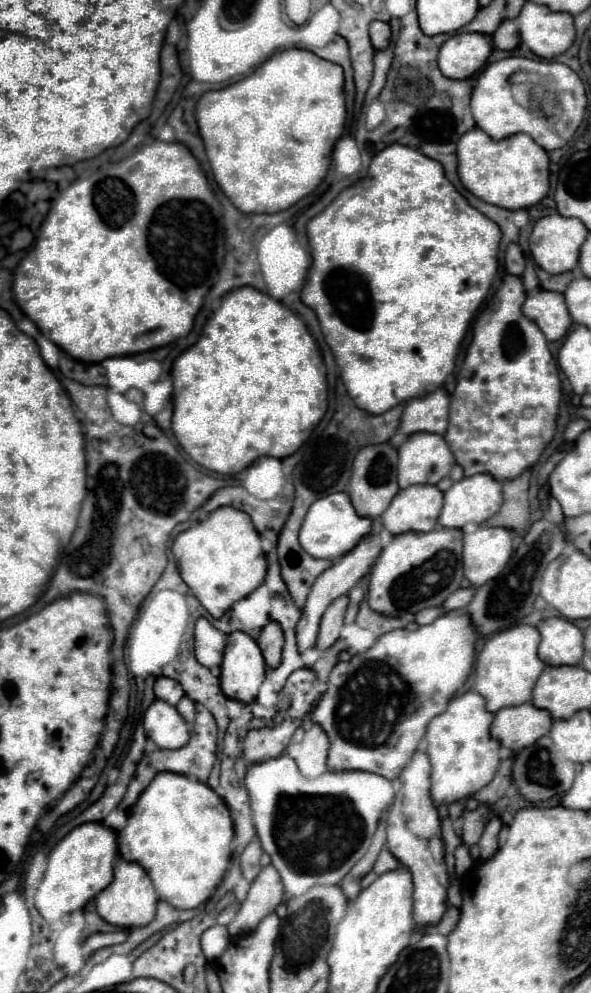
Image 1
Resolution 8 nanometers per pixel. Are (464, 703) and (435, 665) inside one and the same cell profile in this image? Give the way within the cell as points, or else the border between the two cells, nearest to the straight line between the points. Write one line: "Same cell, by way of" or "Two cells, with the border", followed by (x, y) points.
Two cells, with the border (429, 724), (429, 722), (431, 722), (431, 720), (435, 718), (435, 716), (442, 714), (447, 709), (447, 704), (450, 702), (450, 699), (461, 691)

